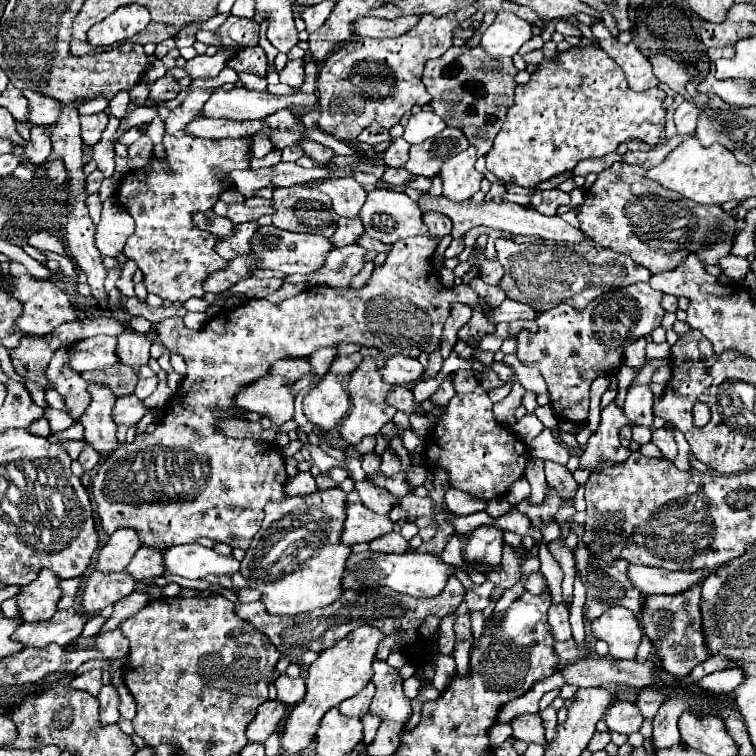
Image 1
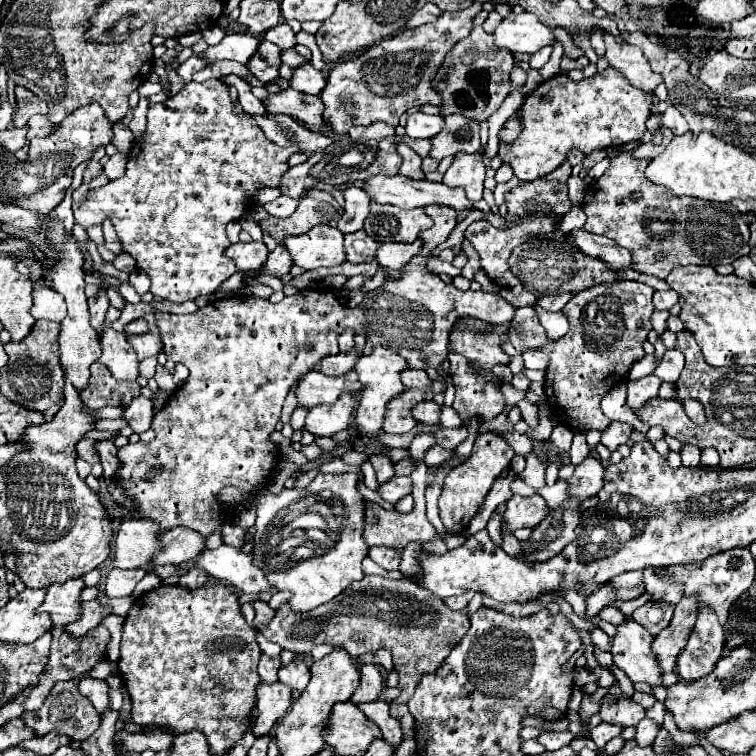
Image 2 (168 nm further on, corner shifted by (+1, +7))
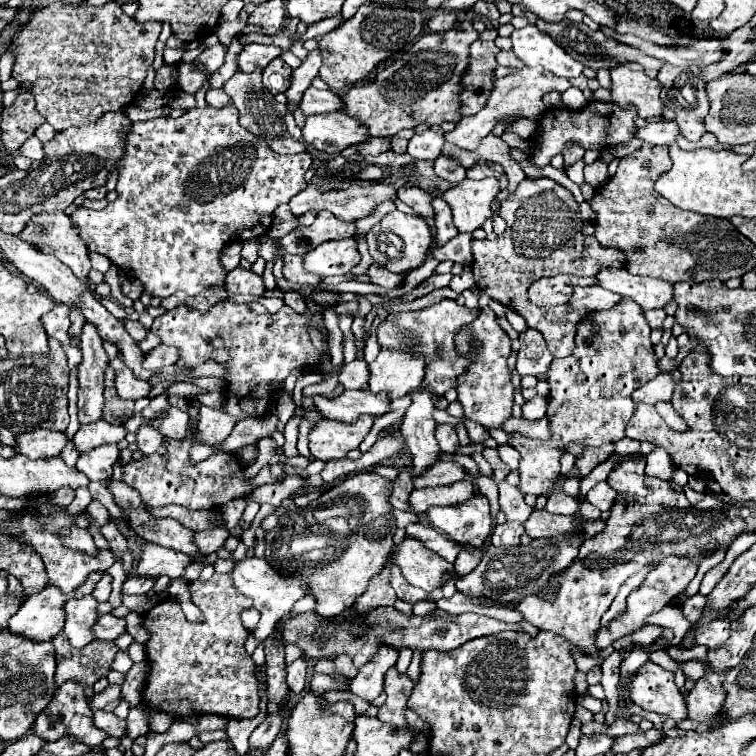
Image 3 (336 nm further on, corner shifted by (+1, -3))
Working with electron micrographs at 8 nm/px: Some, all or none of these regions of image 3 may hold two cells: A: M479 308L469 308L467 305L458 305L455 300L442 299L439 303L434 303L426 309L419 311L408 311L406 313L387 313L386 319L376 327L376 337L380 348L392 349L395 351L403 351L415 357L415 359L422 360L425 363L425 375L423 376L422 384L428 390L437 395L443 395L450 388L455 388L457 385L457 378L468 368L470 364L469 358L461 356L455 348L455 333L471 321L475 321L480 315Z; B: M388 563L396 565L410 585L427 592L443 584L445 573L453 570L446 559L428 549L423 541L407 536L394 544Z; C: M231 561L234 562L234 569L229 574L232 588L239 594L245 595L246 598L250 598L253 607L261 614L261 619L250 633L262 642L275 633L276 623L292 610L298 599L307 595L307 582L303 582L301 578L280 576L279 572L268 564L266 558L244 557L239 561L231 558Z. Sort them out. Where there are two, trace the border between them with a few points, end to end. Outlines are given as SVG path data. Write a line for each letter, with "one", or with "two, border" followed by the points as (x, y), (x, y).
A: one
B: one
C: one

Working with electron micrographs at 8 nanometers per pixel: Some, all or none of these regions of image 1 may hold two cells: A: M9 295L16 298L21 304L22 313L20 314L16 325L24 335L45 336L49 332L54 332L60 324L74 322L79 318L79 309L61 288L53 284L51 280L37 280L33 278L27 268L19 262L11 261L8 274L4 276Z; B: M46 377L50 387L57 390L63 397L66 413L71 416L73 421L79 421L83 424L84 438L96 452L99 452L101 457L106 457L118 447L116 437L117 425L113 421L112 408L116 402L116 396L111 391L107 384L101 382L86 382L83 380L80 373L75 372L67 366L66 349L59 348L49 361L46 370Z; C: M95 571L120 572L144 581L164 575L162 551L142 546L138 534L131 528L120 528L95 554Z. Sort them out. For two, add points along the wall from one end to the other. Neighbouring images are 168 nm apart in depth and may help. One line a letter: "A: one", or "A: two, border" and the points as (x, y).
A: one
B: two, border (88, 382), (86, 391), (90, 395), (90, 400), (78, 420)
C: two, border (141, 544), (123, 569), (124, 572)

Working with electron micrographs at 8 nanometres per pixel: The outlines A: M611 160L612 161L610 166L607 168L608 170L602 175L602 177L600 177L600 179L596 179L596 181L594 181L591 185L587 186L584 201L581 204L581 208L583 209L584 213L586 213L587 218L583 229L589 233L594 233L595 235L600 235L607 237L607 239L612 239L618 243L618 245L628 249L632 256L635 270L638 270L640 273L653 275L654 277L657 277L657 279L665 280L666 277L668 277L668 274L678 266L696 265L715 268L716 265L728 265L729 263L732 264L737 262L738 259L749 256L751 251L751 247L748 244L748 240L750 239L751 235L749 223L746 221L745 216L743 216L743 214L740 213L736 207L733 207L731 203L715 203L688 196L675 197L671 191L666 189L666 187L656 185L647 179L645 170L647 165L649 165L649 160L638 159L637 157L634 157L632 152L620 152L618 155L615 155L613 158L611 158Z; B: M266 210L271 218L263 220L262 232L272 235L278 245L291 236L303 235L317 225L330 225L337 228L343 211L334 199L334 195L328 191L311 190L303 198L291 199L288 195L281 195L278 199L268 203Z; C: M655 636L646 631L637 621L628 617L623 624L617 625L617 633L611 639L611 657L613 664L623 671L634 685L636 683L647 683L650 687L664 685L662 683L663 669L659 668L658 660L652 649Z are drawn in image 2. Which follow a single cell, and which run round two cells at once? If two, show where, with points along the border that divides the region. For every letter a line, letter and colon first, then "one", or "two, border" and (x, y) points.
A: one
B: two, border (299, 200), (295, 209), (287, 217), (271, 218)
C: one

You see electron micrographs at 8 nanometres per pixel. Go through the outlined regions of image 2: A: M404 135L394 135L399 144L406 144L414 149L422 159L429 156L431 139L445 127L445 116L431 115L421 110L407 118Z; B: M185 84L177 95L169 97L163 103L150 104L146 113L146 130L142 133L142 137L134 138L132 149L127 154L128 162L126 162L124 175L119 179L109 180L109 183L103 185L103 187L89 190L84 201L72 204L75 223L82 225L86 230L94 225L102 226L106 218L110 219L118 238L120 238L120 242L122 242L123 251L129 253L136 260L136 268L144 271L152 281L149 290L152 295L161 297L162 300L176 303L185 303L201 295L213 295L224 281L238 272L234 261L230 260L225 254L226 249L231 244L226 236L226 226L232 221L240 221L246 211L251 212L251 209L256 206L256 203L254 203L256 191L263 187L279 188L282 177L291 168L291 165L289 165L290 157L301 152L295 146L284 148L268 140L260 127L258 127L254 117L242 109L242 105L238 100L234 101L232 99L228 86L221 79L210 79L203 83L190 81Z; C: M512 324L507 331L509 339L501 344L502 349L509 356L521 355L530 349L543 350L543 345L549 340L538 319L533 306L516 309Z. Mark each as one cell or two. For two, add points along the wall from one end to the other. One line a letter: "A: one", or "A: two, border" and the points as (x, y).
A: two, border (404, 134), (413, 138), (428, 138), (430, 140)
B: one
C: one

